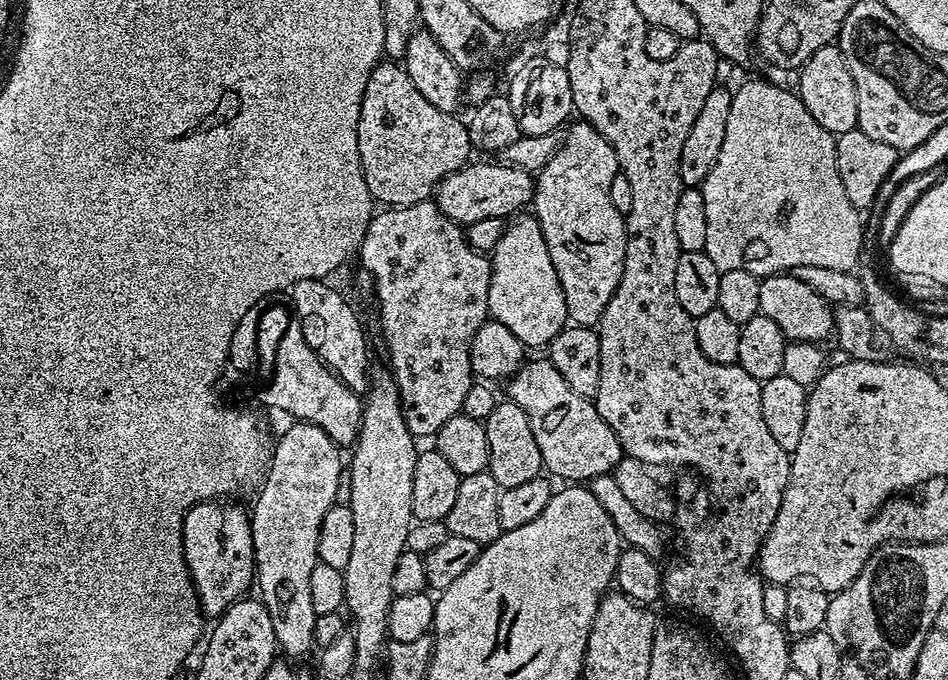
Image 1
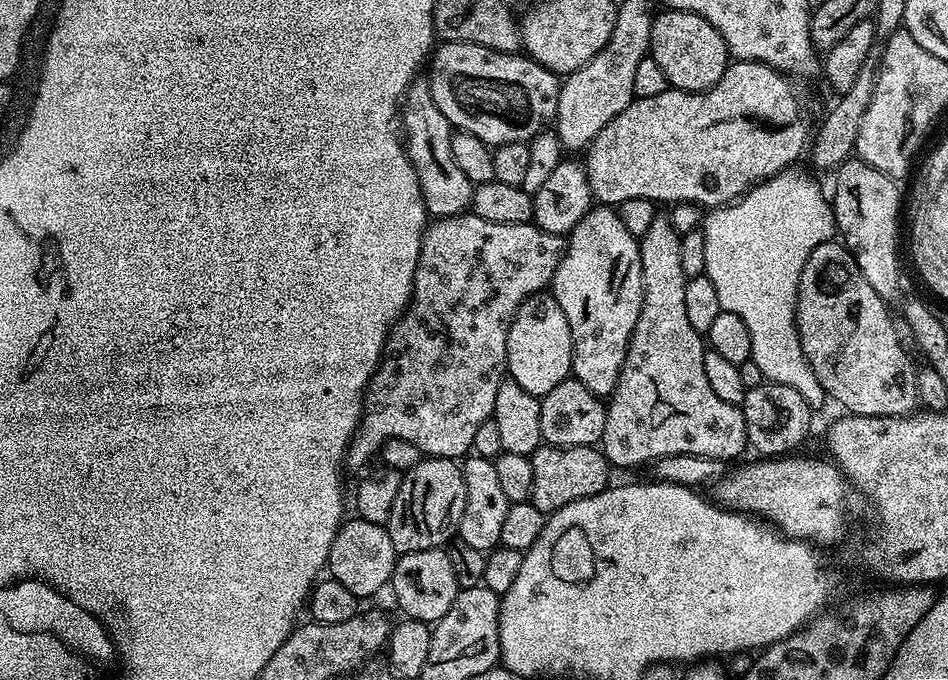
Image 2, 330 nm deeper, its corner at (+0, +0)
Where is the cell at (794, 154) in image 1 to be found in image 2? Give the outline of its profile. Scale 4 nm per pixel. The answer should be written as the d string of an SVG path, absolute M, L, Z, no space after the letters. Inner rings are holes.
M796 166L784 169L777 176L756 184L731 204L711 209L703 217L702 231L706 238L704 275L714 282L720 310L738 314L738 318L746 322L746 330L750 330L751 359L758 370L762 370L765 381L798 390L811 408L820 410L826 403L824 387L818 378L814 378L814 370L810 370L810 362L806 362L802 354L802 342L798 338L796 325L796 295L806 258L810 258L818 246L837 235L836 219L825 189L823 192L806 173L798 169Z

